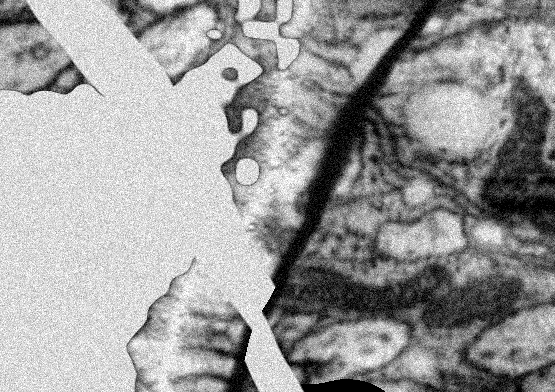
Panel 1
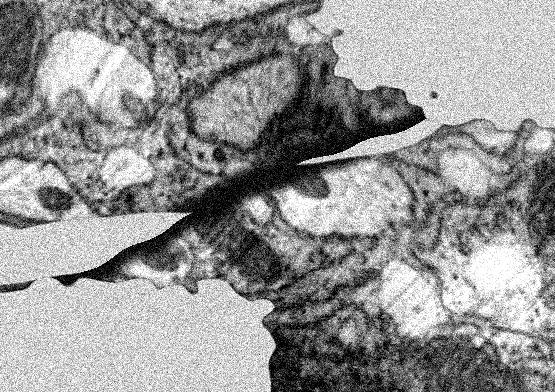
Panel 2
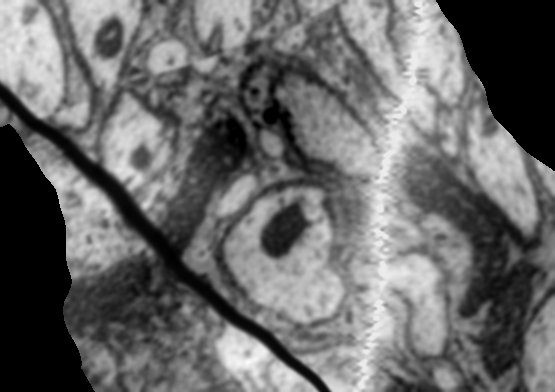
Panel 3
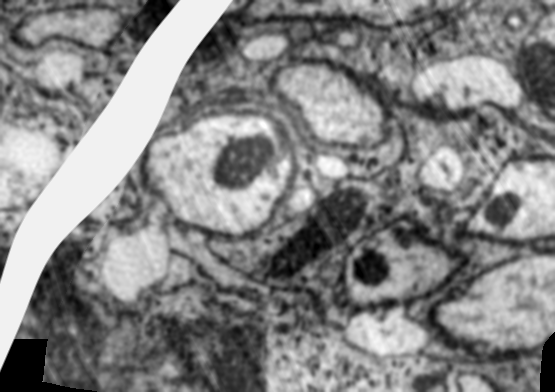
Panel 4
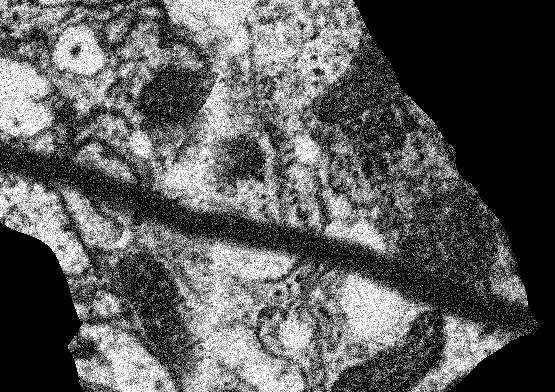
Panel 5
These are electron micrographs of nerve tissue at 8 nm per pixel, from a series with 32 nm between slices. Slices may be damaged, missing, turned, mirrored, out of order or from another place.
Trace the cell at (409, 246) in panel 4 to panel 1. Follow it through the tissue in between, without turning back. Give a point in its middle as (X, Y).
(178, 45)

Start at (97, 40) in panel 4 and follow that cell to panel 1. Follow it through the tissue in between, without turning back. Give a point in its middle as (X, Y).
(442, 232)

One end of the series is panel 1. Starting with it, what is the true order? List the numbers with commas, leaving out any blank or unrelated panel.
1, 5, 3, 2, 4

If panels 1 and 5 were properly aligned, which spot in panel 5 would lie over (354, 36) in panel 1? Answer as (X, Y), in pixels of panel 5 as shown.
(366, 203)

